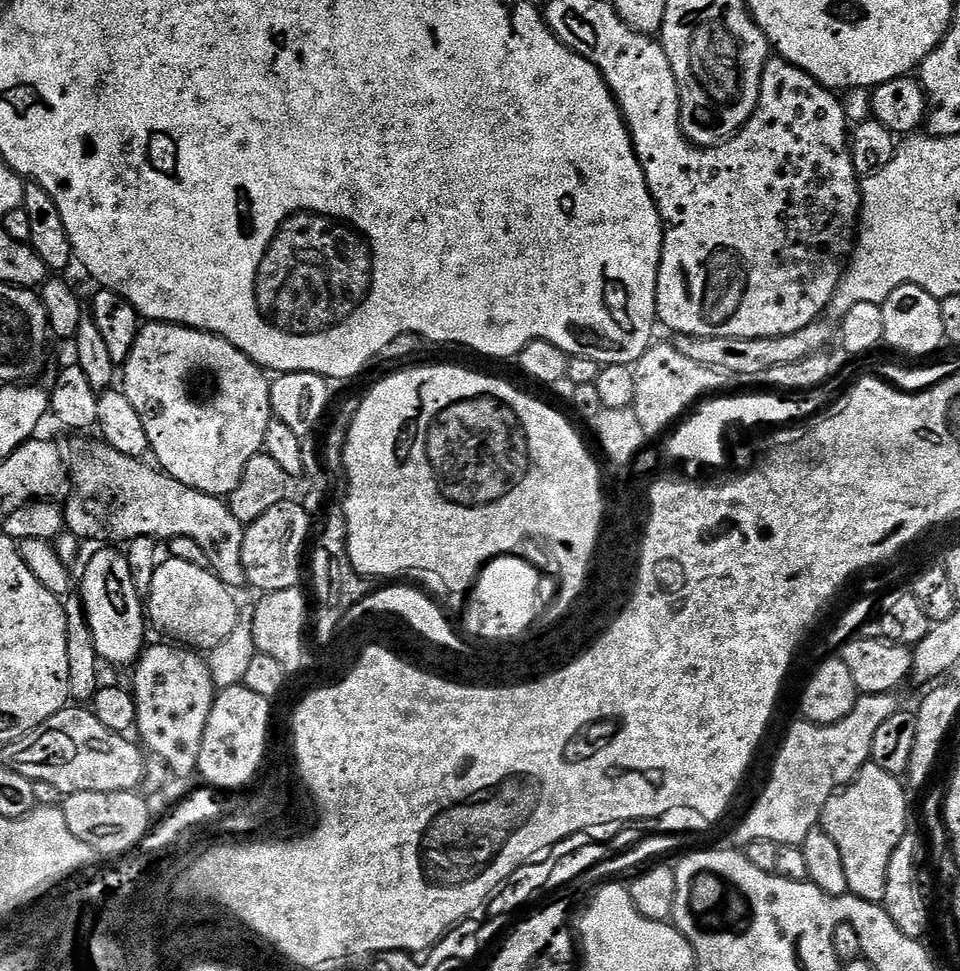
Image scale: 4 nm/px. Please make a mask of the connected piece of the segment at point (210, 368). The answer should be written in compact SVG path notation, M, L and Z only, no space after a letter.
M145 323L130 358L122 365L122 390L130 398L134 410L138 410L142 426L146 426L148 447L151 455L156 455L155 463L167 476L182 482L182 486L221 498L228 497L238 487L246 462L264 447L266 426L274 419L271 389L265 369L242 354L242 350L213 332L200 332L182 324Z

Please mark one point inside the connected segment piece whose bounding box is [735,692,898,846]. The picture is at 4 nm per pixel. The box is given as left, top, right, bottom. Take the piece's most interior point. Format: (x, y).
(817, 760)

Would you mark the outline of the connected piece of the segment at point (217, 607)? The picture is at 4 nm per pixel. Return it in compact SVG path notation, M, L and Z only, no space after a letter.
M168 558L158 565L152 576L152 586L146 596L146 616L168 635L165 637L193 650L211 650L217 648L226 638L230 638L234 626L240 621L242 608L241 605L236 605L232 596L235 596L233 589L222 583L219 576L207 567Z

